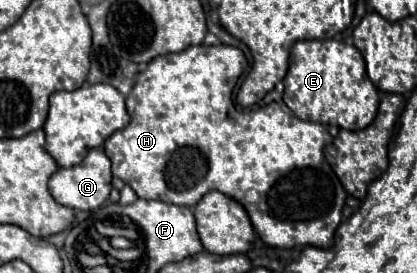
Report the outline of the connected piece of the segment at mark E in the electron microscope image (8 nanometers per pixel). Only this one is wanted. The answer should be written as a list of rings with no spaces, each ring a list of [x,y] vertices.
[[[297,41],[291,49],[289,71],[283,79],[285,105],[299,117],[321,125],[335,125],[347,131],[365,129],[377,113],[379,91],[367,79],[363,55],[343,41]]]

